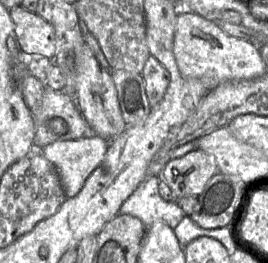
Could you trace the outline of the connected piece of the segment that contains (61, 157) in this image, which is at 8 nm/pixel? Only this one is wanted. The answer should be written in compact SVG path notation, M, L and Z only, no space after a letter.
M92 135L77 140L56 141L43 147L46 159L53 164L59 174L66 198L72 198L81 191L87 178L104 159L109 141L98 135Z

